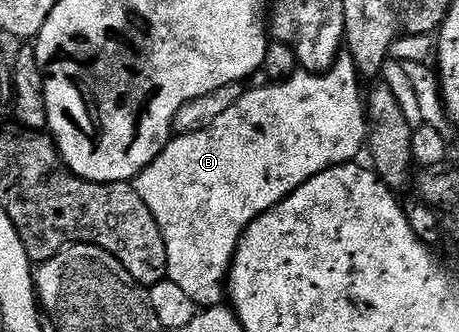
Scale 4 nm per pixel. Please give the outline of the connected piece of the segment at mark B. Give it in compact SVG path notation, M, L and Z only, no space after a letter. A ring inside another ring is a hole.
M343 52L324 74L300 72L284 82L266 84L260 90L248 89L225 116L217 116L214 126L172 137L150 166L133 179L137 196L145 200L149 212L153 212L153 220L157 220L157 228L161 228L167 253L167 278L182 288L196 307L224 305L231 262L239 239L251 224L313 176L331 166L354 162L359 153L364 153L369 119L359 82L361 75L354 60Z

